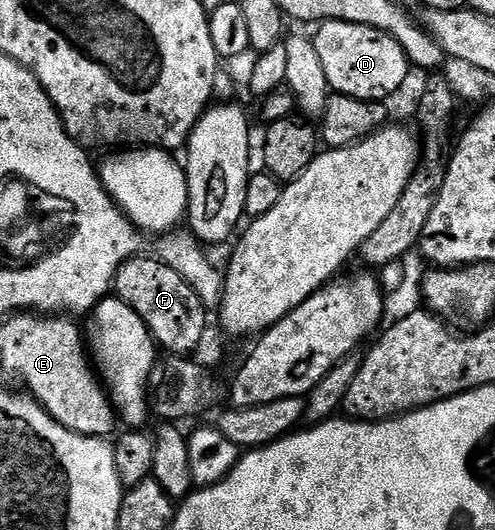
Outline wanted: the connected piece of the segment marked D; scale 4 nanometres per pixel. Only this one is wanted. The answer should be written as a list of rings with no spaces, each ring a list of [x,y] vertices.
[[[322,21],[312,34],[315,51],[323,63],[327,83],[333,93],[342,93],[360,101],[385,102],[389,95],[403,87],[411,76],[409,56],[391,35],[375,27],[363,27],[346,21]]]

